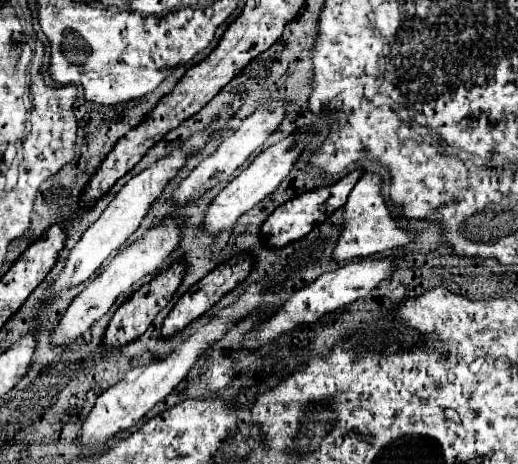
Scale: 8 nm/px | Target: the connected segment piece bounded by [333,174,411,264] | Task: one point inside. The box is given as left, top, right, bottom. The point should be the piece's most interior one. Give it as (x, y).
(367, 228)

